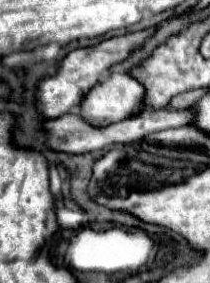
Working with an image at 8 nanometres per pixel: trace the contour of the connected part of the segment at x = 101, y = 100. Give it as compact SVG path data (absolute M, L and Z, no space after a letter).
M110 74L108 78L100 78L98 86L94 90L88 92L88 96L84 98L82 106L80 106L80 114L84 120L92 122L94 126L108 126L114 122L120 122L128 116L132 116L132 112L140 110L146 98L146 88L130 74Z

